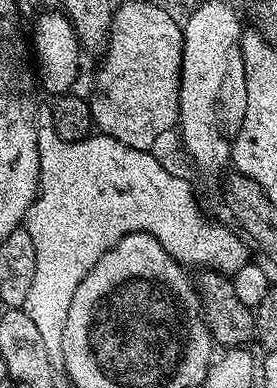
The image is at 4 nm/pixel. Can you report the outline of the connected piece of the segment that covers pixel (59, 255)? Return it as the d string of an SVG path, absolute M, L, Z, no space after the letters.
M44 113L37 114L36 132L40 158L40 190L37 191L36 201L28 211L26 228L34 241L37 273L31 282L30 293L26 296L22 310L34 320L53 365L64 362L62 333L66 330L66 313L70 313L74 289L82 285L82 277L86 277L86 273L94 269L98 257L102 257L102 253L122 241L122 237L141 231L157 239L162 249L166 249L166 253L170 253L179 263L193 263L196 269L207 265L221 273L233 270L234 263L224 259L223 229L218 224L211 223L206 216L200 215L196 195L188 191L187 181L182 176L167 171L155 159L152 151L130 149L130 145L122 145L122 141L114 141L114 137L99 133L93 133L82 141L67 143L62 141L62 137L58 137L58 133L54 133L52 120Z

